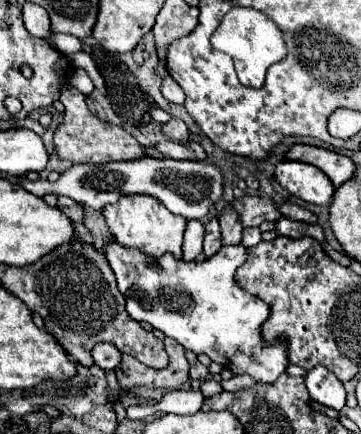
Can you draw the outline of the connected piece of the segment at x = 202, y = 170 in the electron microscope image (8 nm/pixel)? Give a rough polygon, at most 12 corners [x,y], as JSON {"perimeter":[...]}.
{"perimeter":[[191,160],[73,164],[27,192],[101,210],[151,194],[201,220],[223,196],[217,166]]}

